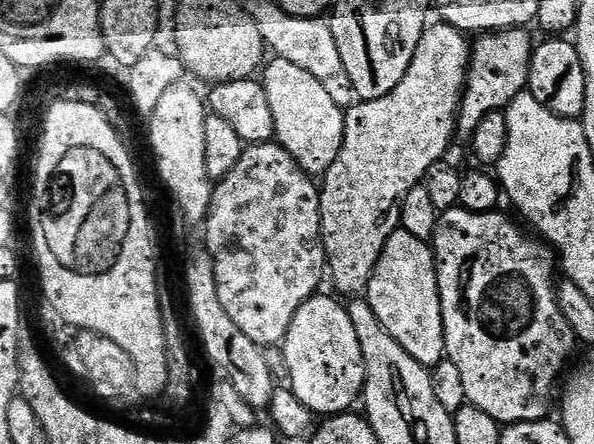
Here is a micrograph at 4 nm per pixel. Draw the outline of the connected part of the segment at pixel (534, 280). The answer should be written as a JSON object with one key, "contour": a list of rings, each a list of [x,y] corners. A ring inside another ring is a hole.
{"contour":[[[456,206],[452,207],[450,211],[443,211],[438,214],[437,224],[435,225],[435,233],[433,234],[433,238],[431,240],[431,246],[433,249],[433,257],[437,261],[437,284],[439,285],[439,297],[441,298],[441,312],[443,313],[443,333],[445,334],[445,353],[448,359],[454,363],[456,367],[459,368],[459,374],[463,376],[463,389],[465,390],[466,400],[472,406],[478,407],[479,409],[483,409],[483,413],[487,413],[495,422],[500,423],[502,425],[508,425],[511,423],[526,423],[527,421],[539,421],[540,419],[548,419],[550,418],[551,412],[549,410],[554,410],[555,407],[555,395],[553,399],[553,386],[557,383],[557,378],[561,375],[561,370],[565,367],[565,362],[569,359],[569,354],[572,353],[573,347],[575,348],[575,340],[573,337],[573,330],[571,329],[571,325],[567,325],[567,321],[563,317],[563,313],[559,307],[559,301],[557,300],[557,288],[555,286],[555,278],[553,279],[553,267],[549,264],[548,255],[551,255],[550,248],[546,246],[544,242],[540,238],[528,235],[527,232],[524,231],[521,227],[516,227],[515,224],[512,223],[511,220],[508,219],[507,216],[501,215],[502,212],[500,210],[488,211],[487,213],[475,213],[474,211],[469,211],[466,207]]]}

